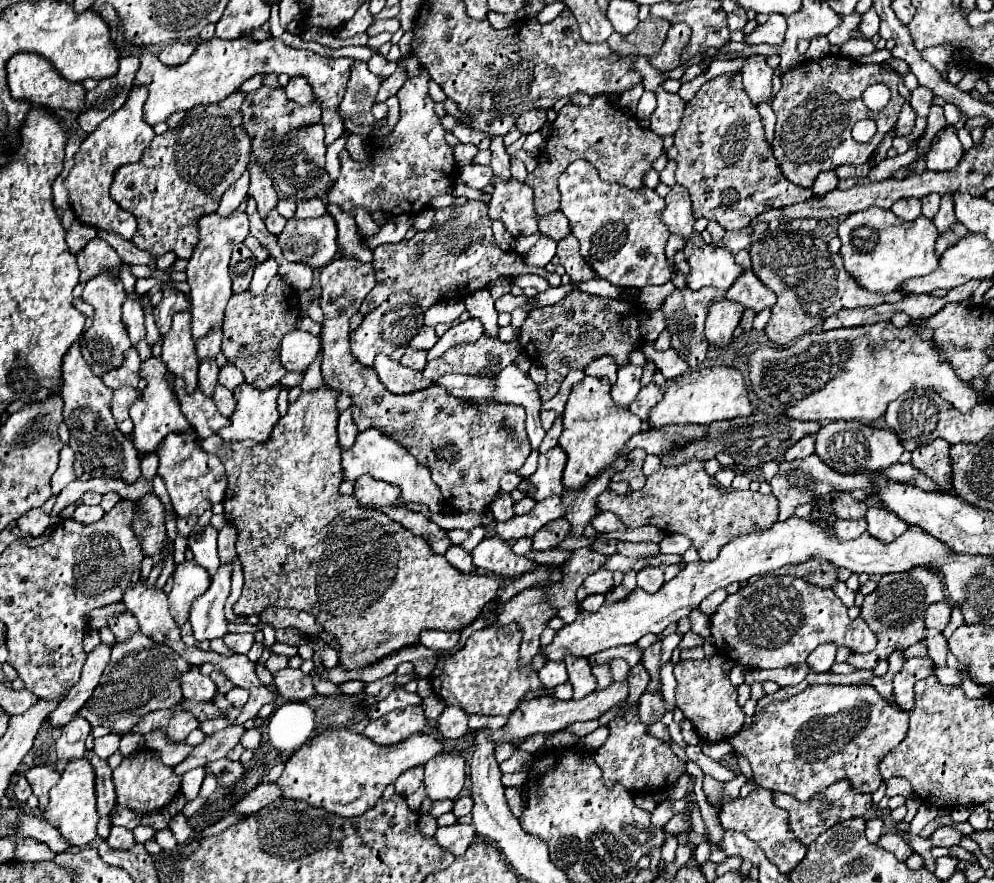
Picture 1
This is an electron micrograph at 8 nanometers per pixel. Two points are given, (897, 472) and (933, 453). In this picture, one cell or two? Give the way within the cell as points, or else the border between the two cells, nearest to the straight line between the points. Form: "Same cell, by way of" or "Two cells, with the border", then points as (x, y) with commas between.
Two cells, with the border (911, 463), (914, 468), (921, 470), (926, 476), (930, 476), (932, 480), (935, 480), (942, 490)

